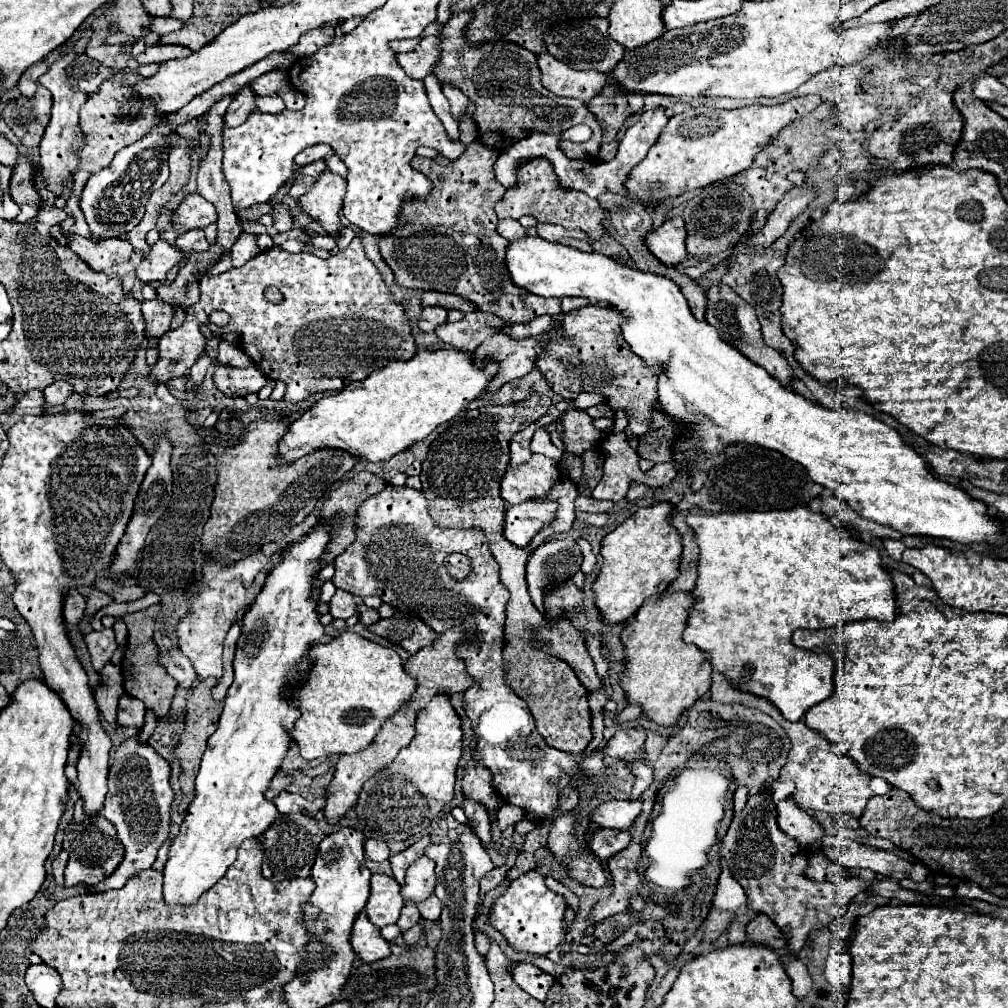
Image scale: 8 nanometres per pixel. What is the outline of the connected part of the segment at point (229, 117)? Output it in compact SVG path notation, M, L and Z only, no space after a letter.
M244 86L242 90L238 90L238 96L232 98L232 104L226 110L224 122L226 122L226 126L240 126L256 110L258 110L256 108L256 92L252 92L250 86Z

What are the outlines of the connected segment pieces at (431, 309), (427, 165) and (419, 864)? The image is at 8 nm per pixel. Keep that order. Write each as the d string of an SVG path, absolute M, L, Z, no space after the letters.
M426 306L422 310L422 316L420 316L420 330L424 332L434 332L440 324L444 324L448 320L448 310L440 308L440 306Z
M480 140L470 142L464 154L446 166L416 156L412 166L424 172L434 188L428 200L402 206L398 228L378 242L382 258L394 270L400 286L458 294L476 304L478 310L496 314L506 322L530 322L544 314L560 316L560 300L528 294L514 286L508 276L504 264L508 240L496 232L498 218L494 216L494 204L504 194L504 186L498 184L492 170L496 158L494 148Z
M422 856L408 868L400 894L406 902L420 902L420 900L426 900L434 892L434 884L436 884L434 860Z

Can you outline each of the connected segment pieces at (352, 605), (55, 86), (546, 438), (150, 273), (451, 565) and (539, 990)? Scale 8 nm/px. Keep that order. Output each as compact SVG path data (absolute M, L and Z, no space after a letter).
M336 590L334 598L330 600L330 614L334 618L344 618L348 620L350 616L356 614L356 602L354 602L354 596L344 592L344 590Z
M68 54L64 58L58 58L44 76L40 76L40 84L44 88L48 88L54 96L54 106L52 106L52 118L46 126L46 134L40 142L40 176L44 178L44 186L48 186L52 190L52 194L58 198L66 192L66 184L72 184L72 174L76 172L76 166L78 166L78 152L80 152L80 146L84 146L84 132L80 130L80 118L78 118L78 112L82 108L82 104L86 102L88 94L80 92L80 90L74 90L70 84L68 84L68 78L66 78L66 66L70 64L70 60L74 58L76 54Z
M538 426L538 428L536 428L530 448L532 448L532 452L546 454L548 458L552 458L552 460L556 460L556 462L560 462L560 458L562 458L562 450L558 450L558 448L552 444L548 426Z
M160 240L154 246L150 246L150 254L140 262L136 268L136 276L142 282L154 282L154 280L164 280L170 268L178 266L184 260L184 252L176 248L168 240Z
M450 554L446 558L446 570L456 578L456 580L464 580L468 578L470 570L472 570L472 560L464 554Z
M516 962L516 966L512 968L512 976L516 984L536 1000L544 1000L546 992L552 988L552 982L556 982L554 976L542 972L530 962Z

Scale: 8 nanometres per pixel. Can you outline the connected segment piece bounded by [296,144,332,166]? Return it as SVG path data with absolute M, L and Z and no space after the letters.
M316 144L316 146L312 146L312 148L304 150L304 152L300 152L300 154L296 156L296 164L298 164L298 166L304 166L304 164L310 164L310 162L316 162L316 160L320 160L320 158L328 156L330 152L332 152L332 148L330 148L330 146Z

